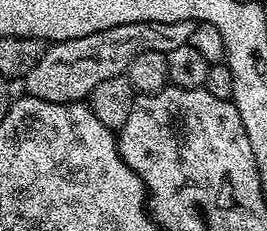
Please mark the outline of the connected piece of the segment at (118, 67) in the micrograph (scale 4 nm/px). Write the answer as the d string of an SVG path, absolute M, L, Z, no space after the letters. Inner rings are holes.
M188 18L173 22L135 22L134 24L118 24L114 28L99 30L90 36L78 36L74 40L51 43L45 49L42 60L38 60L38 64L34 64L34 68L30 68L30 72L22 79L23 93L27 97L47 102L84 102L88 94L94 92L94 88L98 88L98 84L110 80L110 76L125 73L130 60L134 60L134 56L140 55L141 52L169 54L174 52L174 48L188 45L195 27L196 23L191 22Z

